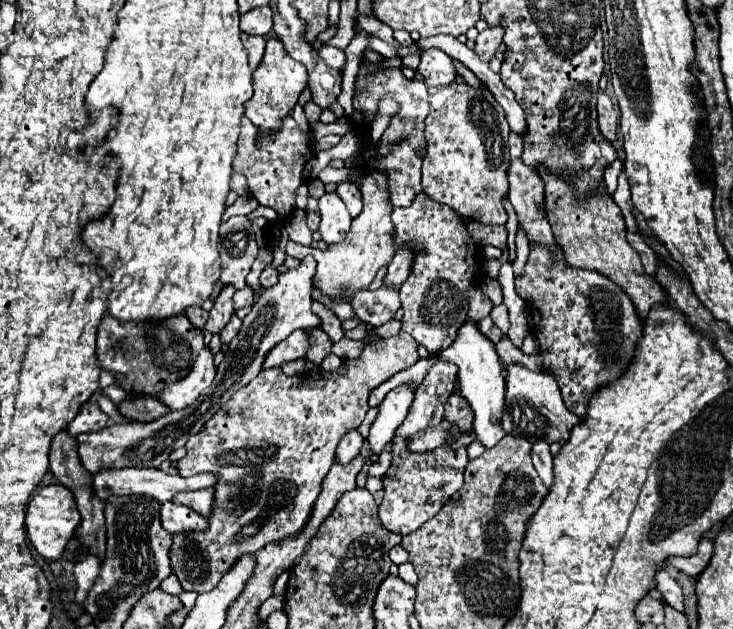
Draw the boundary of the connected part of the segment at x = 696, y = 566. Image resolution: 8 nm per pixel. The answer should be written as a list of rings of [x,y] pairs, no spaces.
[[[701,539],[699,551],[695,555],[691,555],[691,557],[671,557],[667,561],[667,565],[675,567],[675,569],[679,569],[679,571],[683,571],[691,577],[699,577],[705,571],[705,567],[709,565],[711,555],[713,555],[713,543],[709,539]]]

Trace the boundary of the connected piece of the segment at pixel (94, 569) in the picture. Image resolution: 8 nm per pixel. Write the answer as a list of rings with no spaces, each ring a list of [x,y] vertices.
[[[85,557],[83,561],[79,561],[75,565],[75,579],[77,579],[77,603],[85,601],[85,595],[89,593],[87,589],[91,589],[93,579],[97,577],[101,569],[101,561],[97,557]]]

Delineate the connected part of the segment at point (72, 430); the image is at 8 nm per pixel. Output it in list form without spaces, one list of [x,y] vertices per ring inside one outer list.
[[[87,401],[79,415],[71,421],[69,425],[69,435],[77,437],[79,433],[87,433],[87,431],[97,431],[97,429],[103,429],[109,425],[109,417],[99,409],[99,405],[95,401]]]

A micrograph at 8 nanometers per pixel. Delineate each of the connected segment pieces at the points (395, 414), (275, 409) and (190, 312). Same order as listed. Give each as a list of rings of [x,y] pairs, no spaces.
[[[399,385],[387,393],[383,403],[379,405],[379,415],[369,431],[369,445],[373,453],[381,453],[383,447],[393,439],[395,429],[405,421],[409,405],[413,403],[413,385]]]
[[[399,331],[395,337],[369,343],[359,359],[345,359],[339,371],[327,373],[327,379],[325,371],[287,377],[279,367],[263,369],[247,387],[241,387],[209,419],[209,423],[201,427],[197,435],[189,437],[185,445],[187,455],[177,463],[179,475],[191,477],[193,473],[213,473],[219,481],[213,487],[217,505],[207,519],[209,527],[205,531],[173,535],[173,549],[169,553],[171,571],[177,575],[183,591],[211,591],[213,587],[217,587],[221,577],[237,563],[237,557],[255,553],[267,543],[277,543],[301,533],[321,493],[321,483],[329,467],[333,465],[339,439],[347,431],[361,425],[369,409],[367,397],[375,387],[419,361],[417,347],[419,343],[413,341],[409,333]]]
[[[193,307],[193,309],[185,309],[185,315],[189,317],[189,321],[197,327],[197,329],[203,329],[205,321],[207,321],[207,311],[203,311],[201,307]]]

